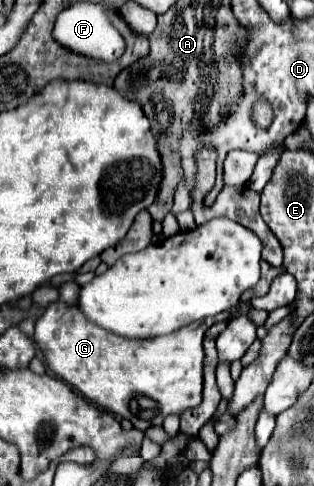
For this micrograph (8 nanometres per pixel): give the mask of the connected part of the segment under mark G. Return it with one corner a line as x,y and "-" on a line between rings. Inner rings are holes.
63,301
51,303
35,323
35,343
57,377
73,385
89,401
129,419
135,429
145,431
161,425
171,413
181,415
185,409
201,403
201,365
203,335
217,321
229,321
231,313
185,325
175,333
151,339
125,339
113,335
83,317
81,309
-
147,397
155,403
147,403

